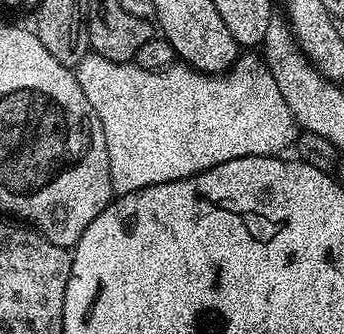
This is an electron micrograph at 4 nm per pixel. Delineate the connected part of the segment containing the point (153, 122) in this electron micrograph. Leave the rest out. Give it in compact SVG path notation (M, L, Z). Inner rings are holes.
M91 53L78 62L76 74L80 89L84 89L84 97L88 97L88 103L92 105L92 109L96 109L96 115L100 117L100 125L104 129L104 137L108 145L112 185L118 195L126 195L130 191L148 185L160 185L168 181L187 179L196 173L212 169L224 161L232 161L240 157L277 156L279 153L285 152L282 150L293 141L294 131L296 132L292 109L288 109L288 101L284 101L283 95L280 94L280 89L276 86L276 77L272 77L272 73L266 68L265 62L259 56L257 59L254 53L243 54L229 71L221 75L205 75L202 71L196 71L194 68L185 65L171 65L165 71L149 71L139 67L134 61L117 63L103 55Z

